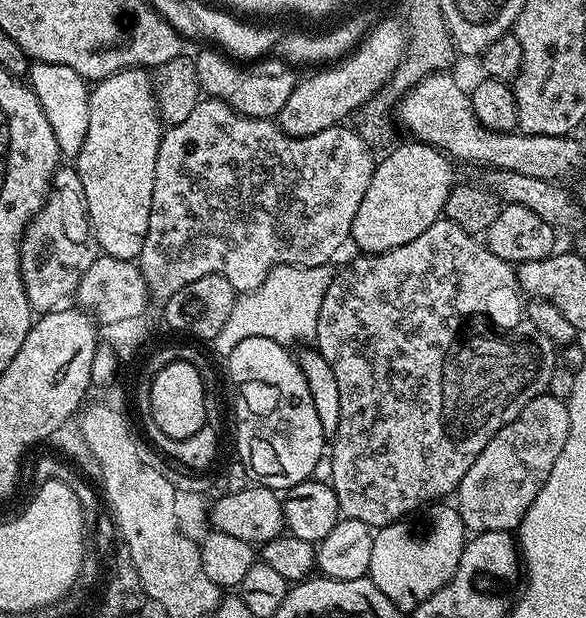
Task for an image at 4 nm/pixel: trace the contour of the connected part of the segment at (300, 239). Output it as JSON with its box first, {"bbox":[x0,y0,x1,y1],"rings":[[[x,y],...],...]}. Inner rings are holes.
{"bbox":[138,98,378,301],"rings":[[[201,98],[194,110],[183,122],[171,125],[160,138],[158,146],[158,162],[154,162],[154,194],[150,198],[150,226],[146,230],[146,242],[142,242],[142,250],[138,257],[140,273],[148,287],[148,295],[153,301],[169,300],[182,286],[190,286],[198,278],[206,278],[210,274],[225,276],[234,286],[237,294],[252,292],[280,264],[294,264],[301,268],[313,268],[332,262],[336,251],[345,243],[349,243],[354,214],[358,214],[358,206],[362,206],[362,198],[366,195],[366,186],[370,186],[370,178],[378,163],[372,157],[365,137],[359,131],[351,132],[348,126],[337,126],[330,130],[322,130],[322,134],[309,136],[287,136],[275,119],[263,120],[250,118],[236,112],[226,102]]]}

